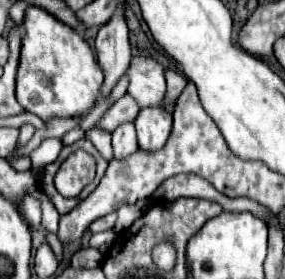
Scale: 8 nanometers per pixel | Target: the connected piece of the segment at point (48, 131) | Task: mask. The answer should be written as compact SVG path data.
M55 119L55 123L45 123L41 129L35 131L35 135L31 137L31 141L25 147L19 147L17 153L19 155L29 155L33 149L39 147L39 143L47 137L57 137L61 139L67 131L71 131L73 127L77 127L83 119Z

